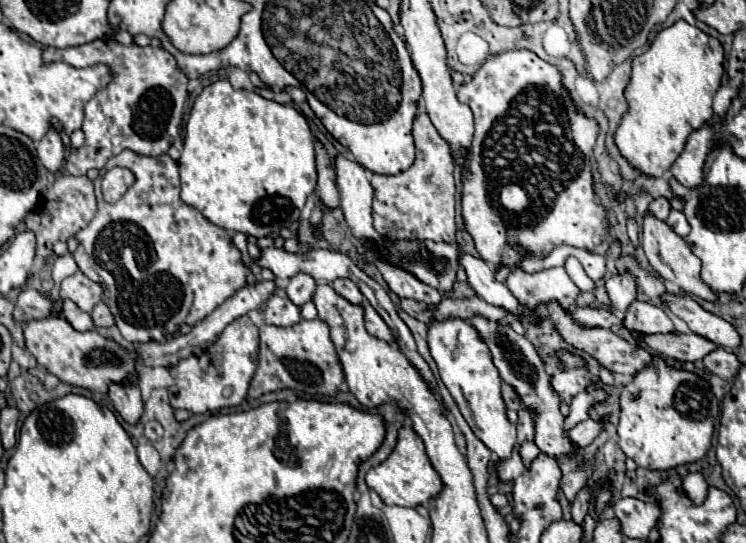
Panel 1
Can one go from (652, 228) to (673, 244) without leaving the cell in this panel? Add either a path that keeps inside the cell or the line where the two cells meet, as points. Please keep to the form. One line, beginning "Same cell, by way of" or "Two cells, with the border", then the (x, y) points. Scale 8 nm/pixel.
Same cell, by way of (662, 239)

